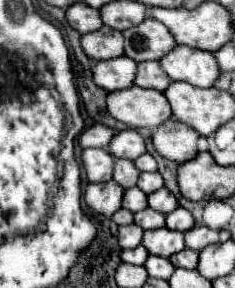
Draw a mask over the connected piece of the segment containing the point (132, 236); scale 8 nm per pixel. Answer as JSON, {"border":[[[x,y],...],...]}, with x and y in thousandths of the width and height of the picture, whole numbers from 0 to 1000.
{"border":[[[540,781],[540,788],[506,788],[498,802],[498,844],[523,865],[566,865],[583,851],[600,851],[600,823],[609,823],[609,795],[591,781]]]}

